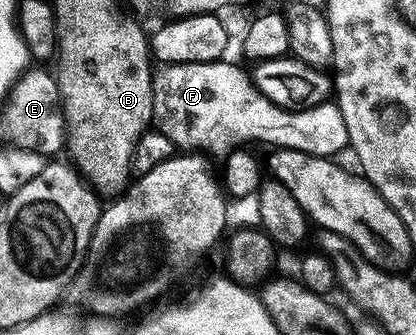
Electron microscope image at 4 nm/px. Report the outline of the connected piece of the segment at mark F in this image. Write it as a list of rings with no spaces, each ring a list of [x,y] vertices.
[[[222,60],[220,62],[208,62],[207,64],[175,64],[174,66],[162,65],[160,69],[156,71],[153,75],[153,122],[155,123],[156,129],[159,129],[163,132],[163,136],[167,136],[173,141],[174,147],[181,152],[204,152],[206,155],[209,154],[218,154],[218,156],[224,156],[229,153],[230,150],[234,148],[244,147],[246,144],[253,144],[249,142],[266,142],[269,145],[269,148],[280,148],[282,150],[298,150],[299,152],[307,152],[308,154],[318,154],[320,158],[328,158],[330,156],[337,156],[337,153],[342,149],[343,151],[348,147],[349,137],[347,136],[347,124],[343,124],[343,112],[339,112],[336,101],[326,100],[321,102],[317,106],[306,106],[304,108],[286,108],[283,106],[276,106],[269,97],[263,92],[259,92],[259,88],[253,84],[253,79],[248,73],[245,74],[236,66],[235,63],[229,62],[230,60]]]

